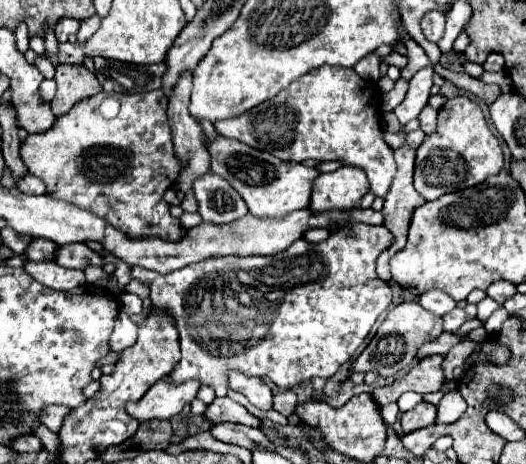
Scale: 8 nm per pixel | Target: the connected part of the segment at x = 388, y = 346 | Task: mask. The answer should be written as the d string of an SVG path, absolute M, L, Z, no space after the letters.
M401 302L391 310L391 316L379 326L377 334L371 338L371 344L359 354L359 358L351 364L349 372L375 372L381 378L395 378L399 376L417 356L417 350L429 342L435 340L443 332L441 318L421 308L417 302Z

